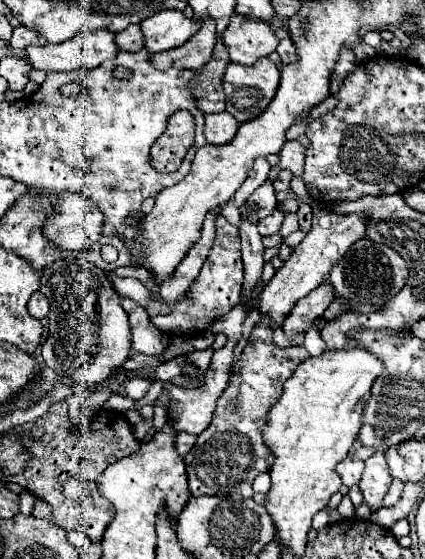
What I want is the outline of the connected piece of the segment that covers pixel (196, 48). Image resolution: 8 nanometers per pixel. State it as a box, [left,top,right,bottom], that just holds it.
[149,24,217,70]

